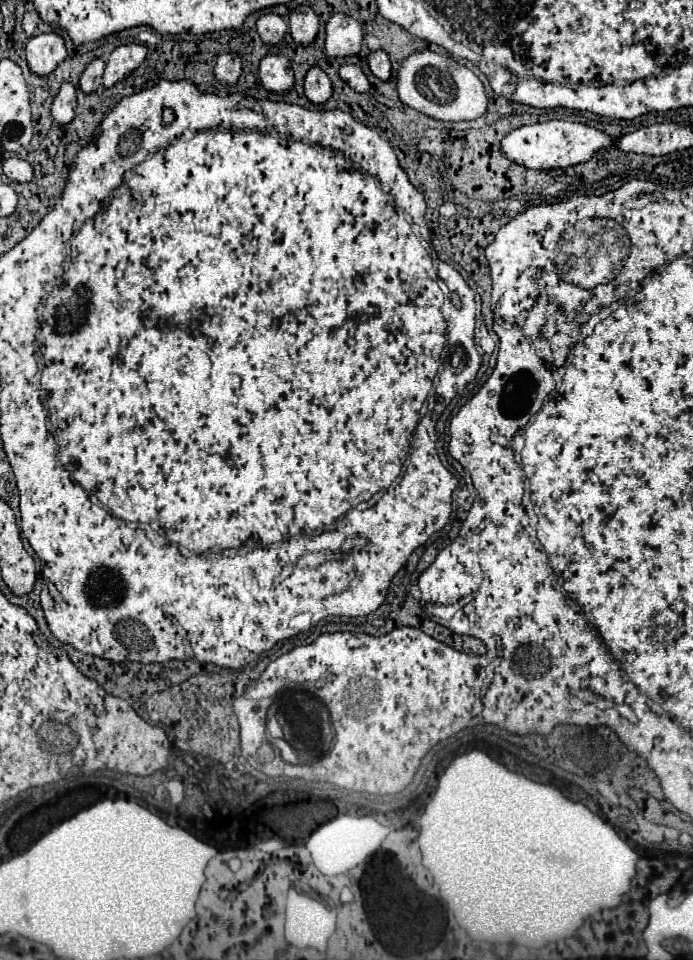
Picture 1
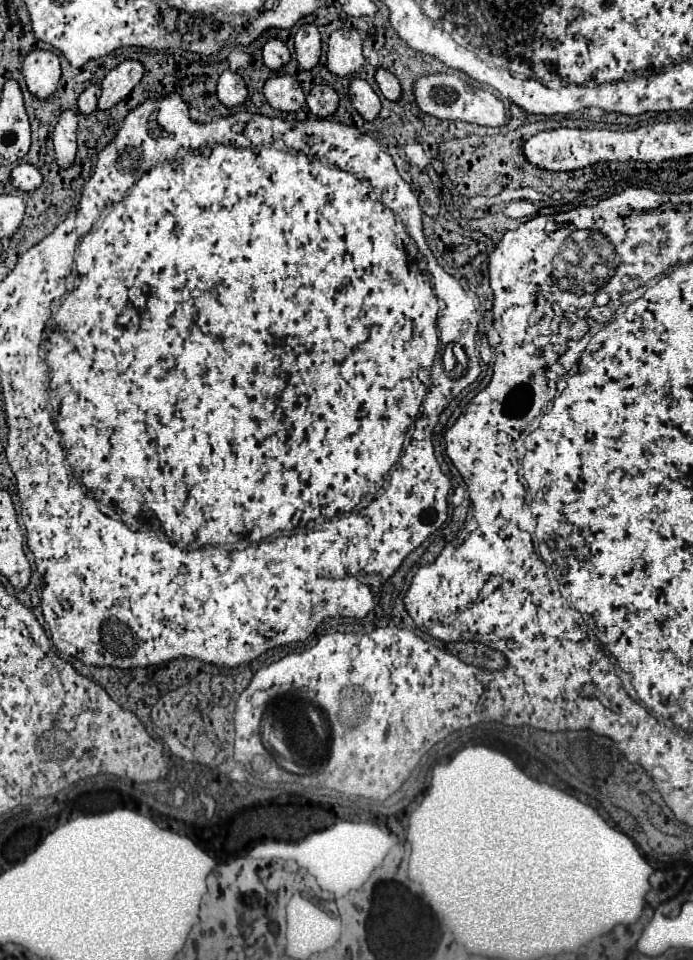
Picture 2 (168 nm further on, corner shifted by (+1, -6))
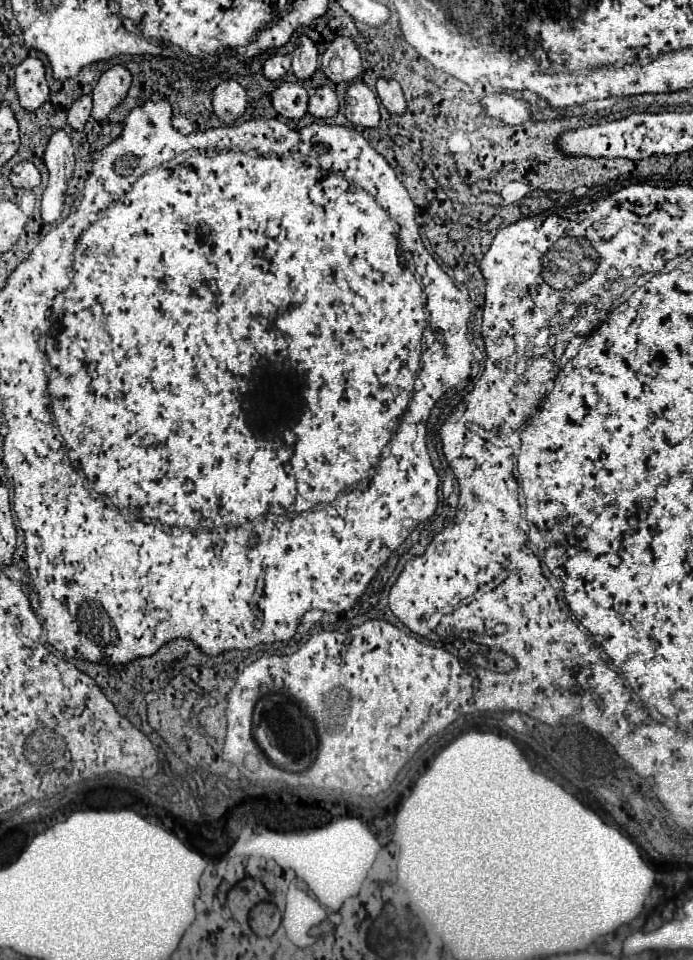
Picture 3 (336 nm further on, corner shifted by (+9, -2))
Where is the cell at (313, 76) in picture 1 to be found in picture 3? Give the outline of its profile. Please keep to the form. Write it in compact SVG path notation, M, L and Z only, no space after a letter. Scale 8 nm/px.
M329 86L317 88L315 96L309 98L309 114L317 118L333 118L339 110L339 102L335 92Z

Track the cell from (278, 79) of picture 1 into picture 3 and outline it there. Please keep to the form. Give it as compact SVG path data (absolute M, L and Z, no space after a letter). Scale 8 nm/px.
M285 82L273 92L273 108L289 120L299 120L307 112L307 100L307 90L293 82Z

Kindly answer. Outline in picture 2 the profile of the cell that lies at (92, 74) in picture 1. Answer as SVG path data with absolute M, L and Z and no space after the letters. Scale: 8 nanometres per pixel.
M91 84L85 92L81 92L79 96L79 110L83 114L91 114L97 108L97 100L101 94L101 86L99 84Z

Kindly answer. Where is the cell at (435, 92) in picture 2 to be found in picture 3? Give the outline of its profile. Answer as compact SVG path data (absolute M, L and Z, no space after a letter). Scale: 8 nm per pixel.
M505 92L485 96L483 108L487 110L487 114L491 118L501 120L505 124L525 124L533 118L527 100L519 100L511 94L505 94Z

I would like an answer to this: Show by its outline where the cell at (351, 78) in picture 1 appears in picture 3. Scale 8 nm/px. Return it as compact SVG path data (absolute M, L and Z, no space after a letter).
M363 82L349 86L345 94L345 116L351 124L363 128L375 128L379 124L381 116L377 96Z

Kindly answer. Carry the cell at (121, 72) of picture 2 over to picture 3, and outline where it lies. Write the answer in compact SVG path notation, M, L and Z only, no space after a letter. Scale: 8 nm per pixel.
M113 66L105 74L101 74L99 82L91 92L93 98L91 118L95 120L107 118L109 112L125 100L129 86L131 86L131 74L123 66Z

